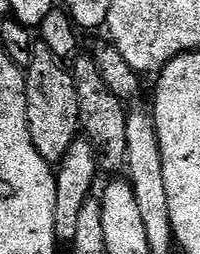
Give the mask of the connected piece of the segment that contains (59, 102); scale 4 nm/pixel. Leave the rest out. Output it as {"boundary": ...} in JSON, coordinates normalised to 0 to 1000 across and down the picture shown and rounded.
{"boundary":[[[185,165],[155,197],[155,260],[120,272],[120,291],[135,480],[165,571],[250,654],[280,654],[335,591],[355,591],[370,551],[390,547],[405,496],[395,370],[375,354],[360,280],[290,220],[255,213],[230,173]]]}

